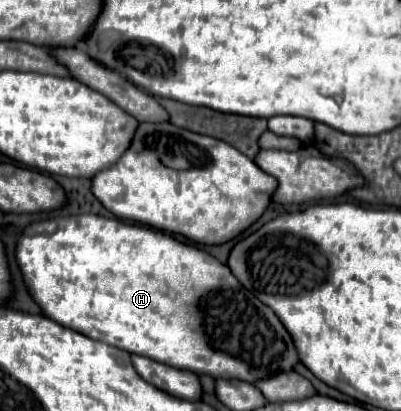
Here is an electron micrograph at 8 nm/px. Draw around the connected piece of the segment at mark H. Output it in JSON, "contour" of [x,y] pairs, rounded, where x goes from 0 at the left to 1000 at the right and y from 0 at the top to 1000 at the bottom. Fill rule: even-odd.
{"contour":[[[242,523],[137,528],[137,533],[82,543],[57,562],[57,572],[47,577],[47,591],[42,591],[42,635],[47,635],[47,650],[57,659],[57,679],[72,698],[72,713],[102,742],[102,752],[112,757],[117,771],[127,771],[132,781],[142,781],[152,791],[167,791],[182,805],[217,815],[227,825],[282,839],[292,849],[307,849],[307,854],[322,854],[337,864],[357,864],[357,869],[387,873],[397,883],[441,893],[441,898],[471,898],[471,903],[496,908],[496,912],[511,908],[511,912],[526,912],[536,922],[596,922],[596,927],[616,927],[616,932],[641,932],[651,922],[726,903],[746,883],[736,835],[731,835],[721,805],[696,781],[696,771],[676,757],[676,747],[666,747],[661,737],[646,737],[646,727],[631,713],[621,713],[586,679],[586,669],[576,664],[576,655],[566,645],[546,640],[536,625],[526,625],[521,616],[511,616],[491,601],[436,586],[431,577],[411,572],[406,562],[382,562],[382,557],[347,552],[347,547],[317,547],[307,538],[262,533],[262,528],[242,528]]]}

